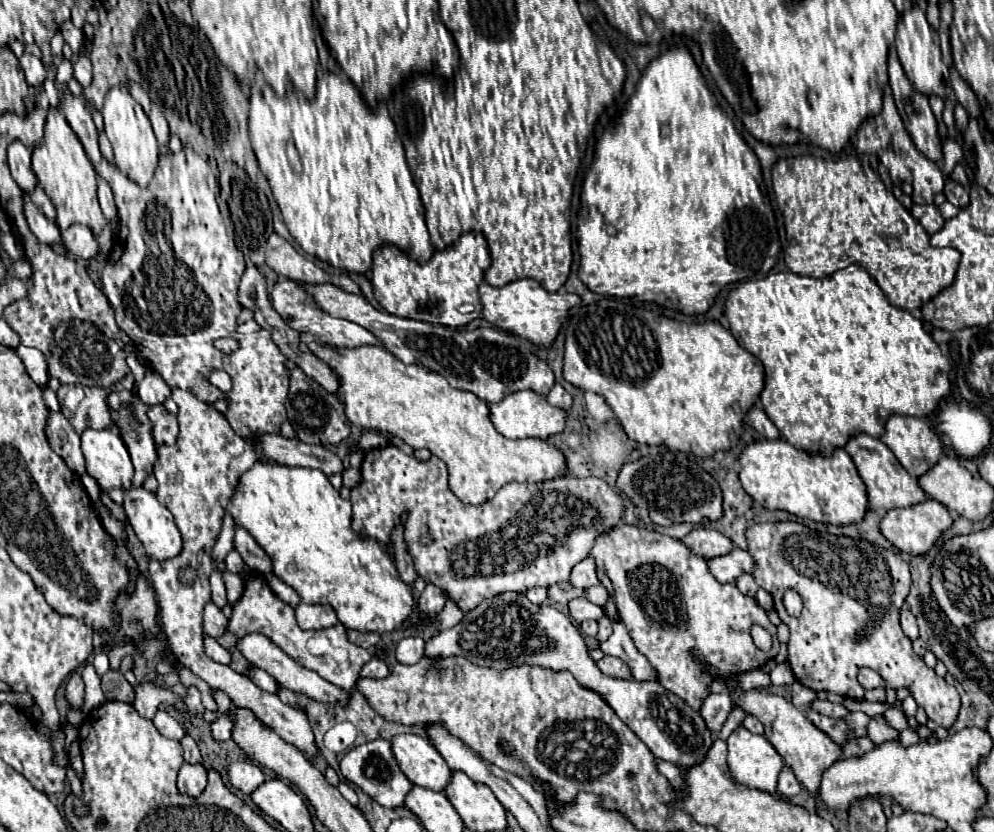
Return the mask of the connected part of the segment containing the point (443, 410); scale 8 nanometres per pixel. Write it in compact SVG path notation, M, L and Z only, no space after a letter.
M313 341L309 349L337 371L341 379L339 399L345 403L345 413L349 421L363 429L375 429L379 433L387 431L391 435L397 435L413 449L421 449L421 447L429 449L447 465L449 489L465 505L481 505L493 499L495 493L511 481L541 483L541 481L551 481L555 477L569 475L563 451L559 451L555 445L547 443L545 439L519 439L519 441L505 439L495 429L491 421L489 405L483 399L471 395L469 391L453 389L447 383L447 379L435 371L429 371L419 365L405 365L385 347L375 347L375 345L363 345L355 349L335 349L329 345L321 347L317 341Z

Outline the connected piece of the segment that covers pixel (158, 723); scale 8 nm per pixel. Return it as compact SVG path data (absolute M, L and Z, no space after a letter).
M159 711L159 713L153 717L153 723L155 723L155 727L159 729L159 733L165 735L165 737L171 737L171 739L177 739L177 741L181 741L181 739L185 737L183 727L181 727L173 717L169 717L165 711Z

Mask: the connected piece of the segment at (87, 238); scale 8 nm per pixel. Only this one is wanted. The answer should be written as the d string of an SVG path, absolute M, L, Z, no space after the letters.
M71 225L69 229L61 229L61 243L65 249L81 259L91 259L97 253L97 237L89 227Z

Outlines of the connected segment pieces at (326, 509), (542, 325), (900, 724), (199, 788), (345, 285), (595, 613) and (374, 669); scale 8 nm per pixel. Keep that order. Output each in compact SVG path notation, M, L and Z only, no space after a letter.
M255 463L247 473L241 475L239 487L227 511L231 511L231 515L235 515L235 523L245 527L265 549L265 553L273 559L275 575L287 585L291 585L301 595L301 601L311 605L331 605L339 621L347 629L361 633L373 631L379 635L393 633L401 629L405 621L409 621L413 611L417 611L417 619L421 623L433 623L437 619L437 615L419 611L419 603L413 595L415 589L399 577L399 571L387 547L377 539L359 535L351 527L351 501L343 499L339 491L333 489L323 471L305 467L285 467L277 463Z
M517 279L503 287L491 287L485 281L479 285L479 297L483 305L483 317L503 331L517 333L535 345L549 347L561 327L567 311L579 303L579 295L573 293L549 293L533 279Z
M887 709L883 715L885 715L887 723L889 723L891 727L895 727L897 731L903 731L903 729L907 729L907 727L909 727L909 725L907 725L905 715L903 715L901 711L897 711L897 709Z
M185 763L179 769L179 777L177 777L177 787L183 795L189 797L199 797L205 787L207 787L207 771L203 765L189 765Z
M342 272L339 275L338 286L347 292L361 294L361 290L358 285L350 278L349 274L345 272Z
M577 597L577 599L573 599L573 601L569 603L569 613L571 613L571 617L573 617L577 623L581 623L581 621L585 621L585 619L595 619L595 621L599 621L605 611L603 611L601 607L597 607L597 605L589 603L585 597Z
M373 657L373 659L371 659L369 663L365 663L363 669L361 669L361 677L381 679L381 677L387 677L387 675L389 675L387 665L385 665L381 659L377 659L377 657Z

